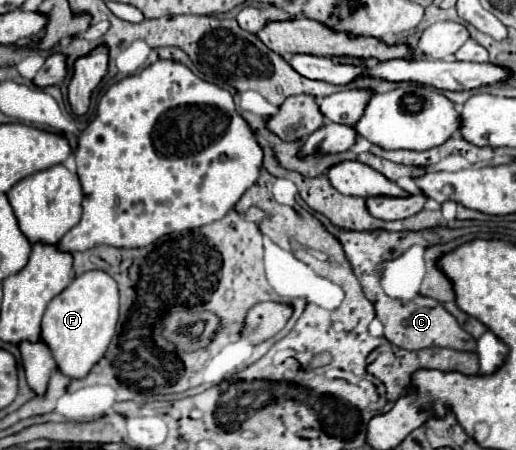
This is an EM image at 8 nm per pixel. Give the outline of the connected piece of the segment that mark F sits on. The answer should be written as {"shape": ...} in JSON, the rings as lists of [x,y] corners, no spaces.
{"shape":[[[85,271],[77,275],[53,301],[47,305],[41,339],[53,351],[57,367],[67,377],[85,377],[91,367],[105,355],[119,319],[119,289],[117,281],[105,271]]]}

